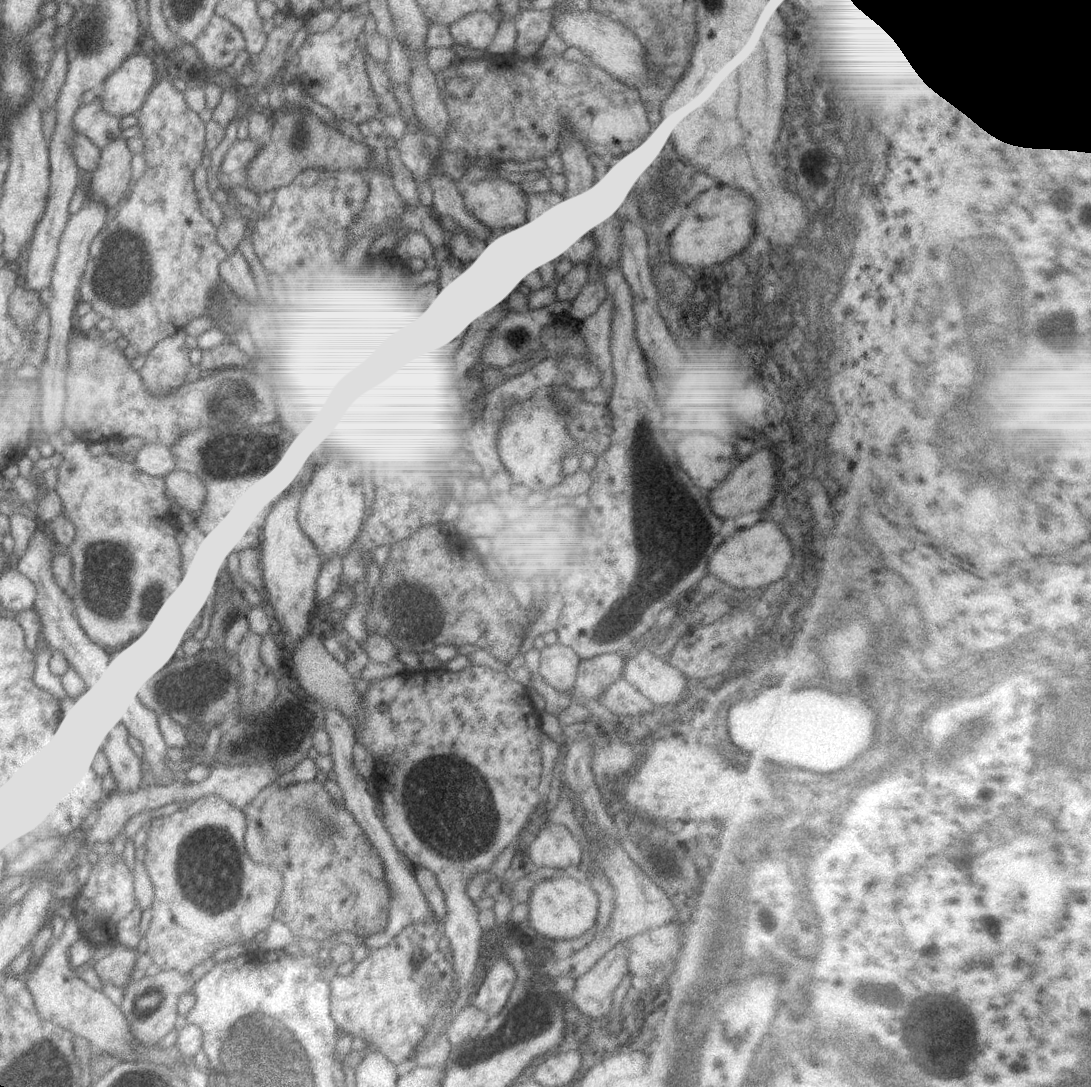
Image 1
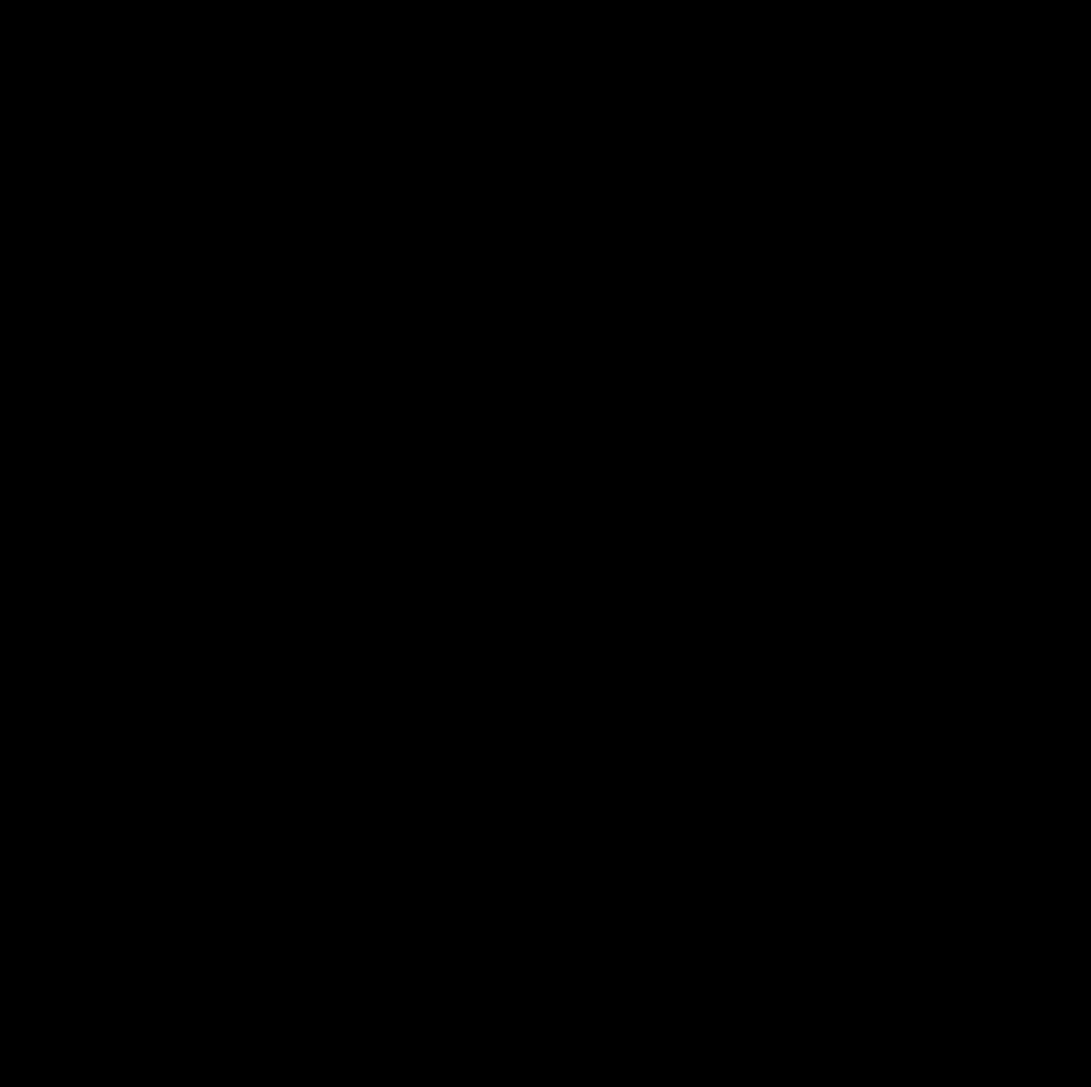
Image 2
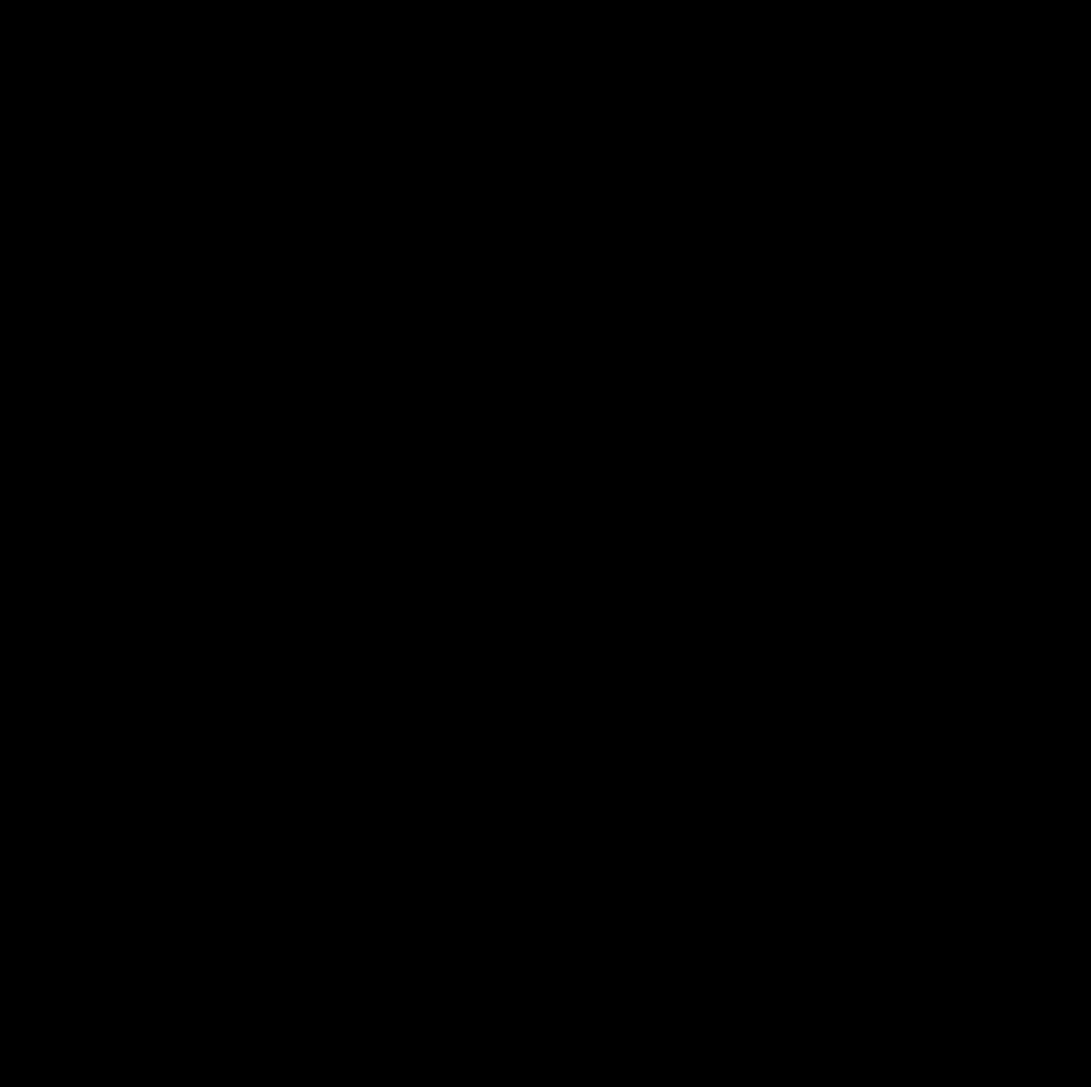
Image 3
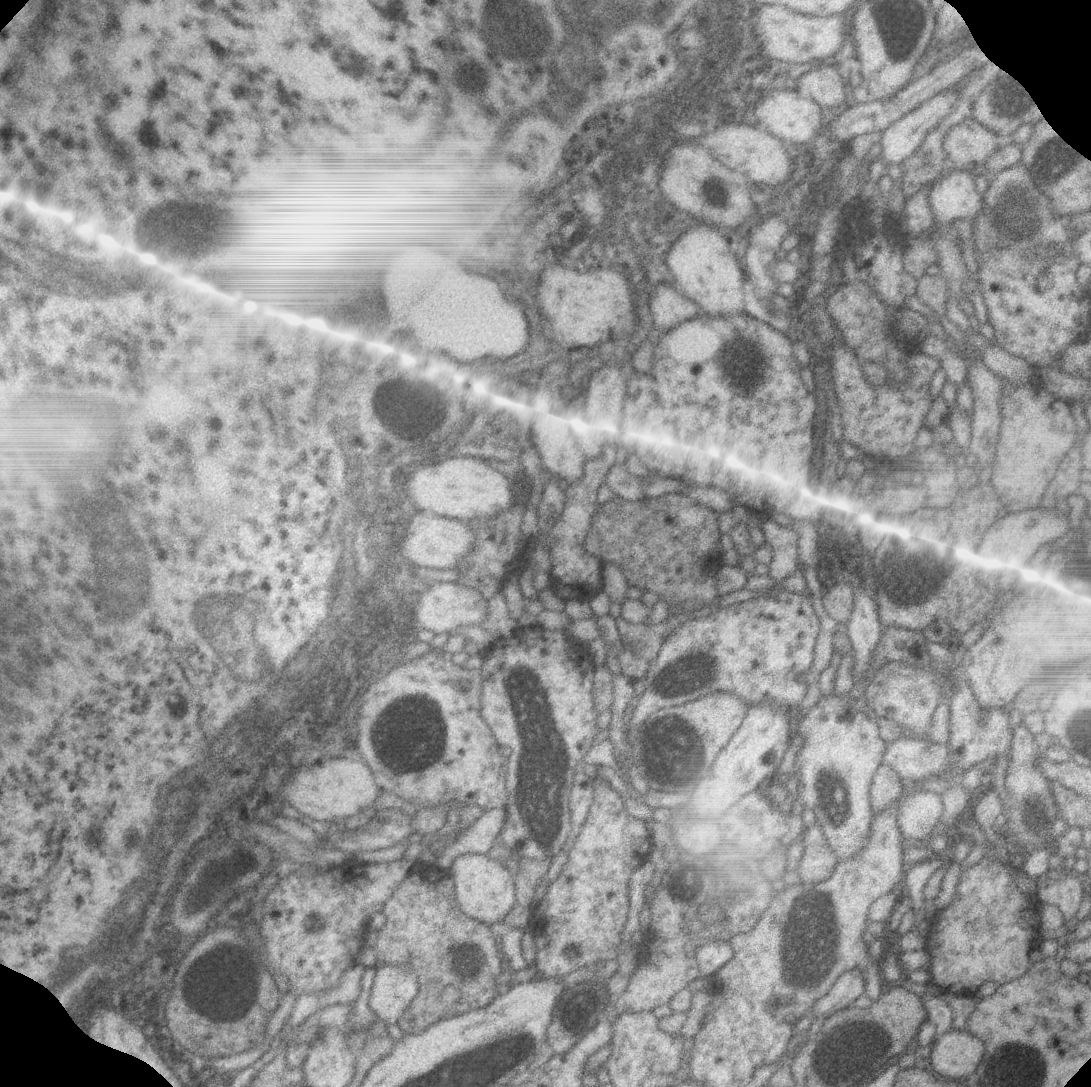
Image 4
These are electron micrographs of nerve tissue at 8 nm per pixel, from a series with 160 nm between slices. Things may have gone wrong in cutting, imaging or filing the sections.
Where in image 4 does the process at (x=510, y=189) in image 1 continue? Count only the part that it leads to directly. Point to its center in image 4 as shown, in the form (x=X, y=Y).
(x=484, y=890)

